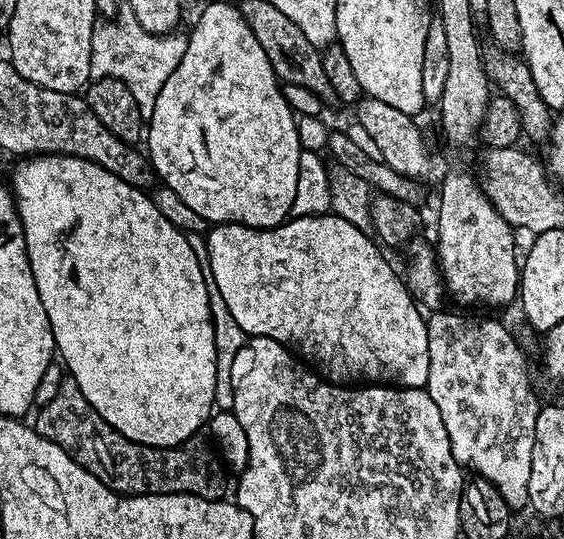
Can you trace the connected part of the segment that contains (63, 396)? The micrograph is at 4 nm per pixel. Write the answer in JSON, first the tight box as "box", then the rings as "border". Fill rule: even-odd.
{"box":[34,379,228,501],"border":[[[71,379],[64,380],[58,387],[58,395],[50,399],[50,403],[39,406],[34,428],[46,439],[58,443],[66,455],[70,455],[90,475],[94,475],[106,487],[110,487],[115,493],[125,495],[139,495],[142,493],[189,493],[195,497],[205,497],[211,501],[219,501],[225,496],[228,489],[228,477],[226,465],[221,460],[219,452],[207,440],[203,441],[203,436],[197,435],[186,439],[181,445],[171,445],[170,447],[158,447],[157,445],[143,445],[137,441],[126,439],[98,411],[90,407],[86,395],[78,387],[78,383]]]}

